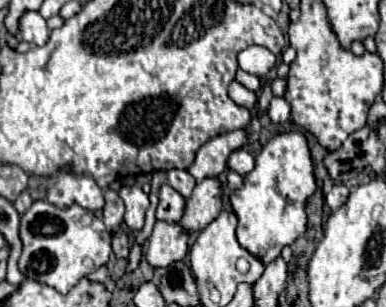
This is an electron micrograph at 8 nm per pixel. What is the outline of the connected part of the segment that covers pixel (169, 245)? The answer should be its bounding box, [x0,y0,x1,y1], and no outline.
[146,220,188,268]

